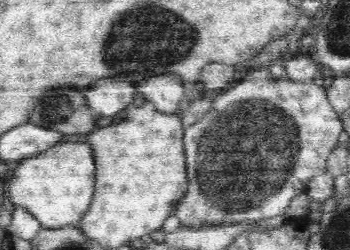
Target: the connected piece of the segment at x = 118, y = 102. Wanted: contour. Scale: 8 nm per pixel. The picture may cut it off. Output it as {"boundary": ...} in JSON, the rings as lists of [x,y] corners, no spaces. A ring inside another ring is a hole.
{"boundary":[[[104,78],[88,88],[86,100],[94,112],[106,118],[126,109],[133,102],[136,93],[136,88],[128,82],[116,82],[112,78],[110,80]]]}

